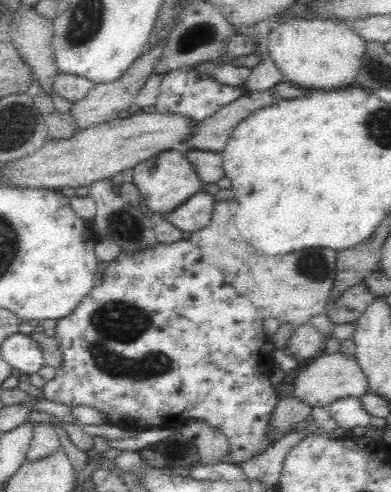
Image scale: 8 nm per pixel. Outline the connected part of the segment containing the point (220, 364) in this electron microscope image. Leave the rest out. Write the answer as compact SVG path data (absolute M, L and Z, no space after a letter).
M177 241L171 245L161 245L158 242L155 247L134 253L123 251L115 261L106 266L103 274L99 276L99 282L91 289L88 296L67 317L61 317L56 321L54 328L55 341L59 344L62 354L60 365L55 368L55 373L49 381L44 383L42 395L49 401L56 401L63 405L86 405L95 408L107 416L107 423L120 426L128 430L142 430L149 427L173 427L177 423L188 420L201 420L220 430L227 436L230 445L230 457L233 463L239 465L249 457L255 457L267 450L267 429L271 425L271 411L278 402L275 388L269 382L269 376L276 368L273 361L275 345L265 333L263 318L251 305L247 297L242 297L221 276L211 263L202 259L201 249L191 241Z

